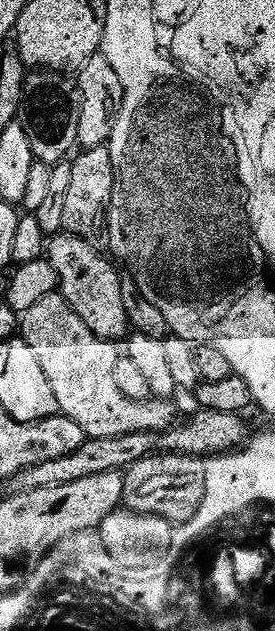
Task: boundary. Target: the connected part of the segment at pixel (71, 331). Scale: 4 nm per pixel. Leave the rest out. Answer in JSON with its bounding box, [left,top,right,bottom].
[19,292,178,439]

